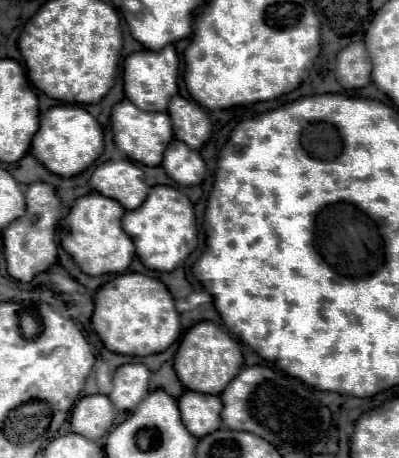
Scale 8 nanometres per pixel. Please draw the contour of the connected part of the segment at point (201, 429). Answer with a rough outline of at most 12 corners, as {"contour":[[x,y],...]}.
{"contour":[[183,391],[181,421],[195,437],[221,425],[221,399]]}

